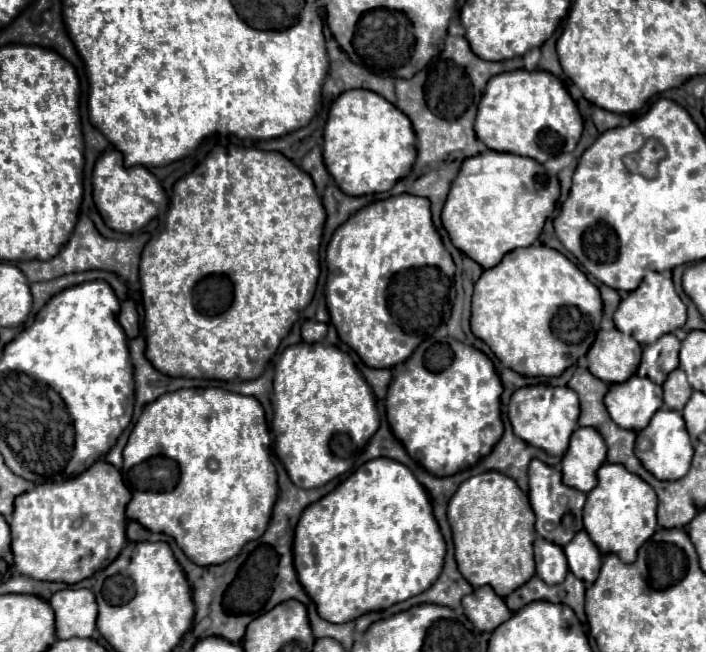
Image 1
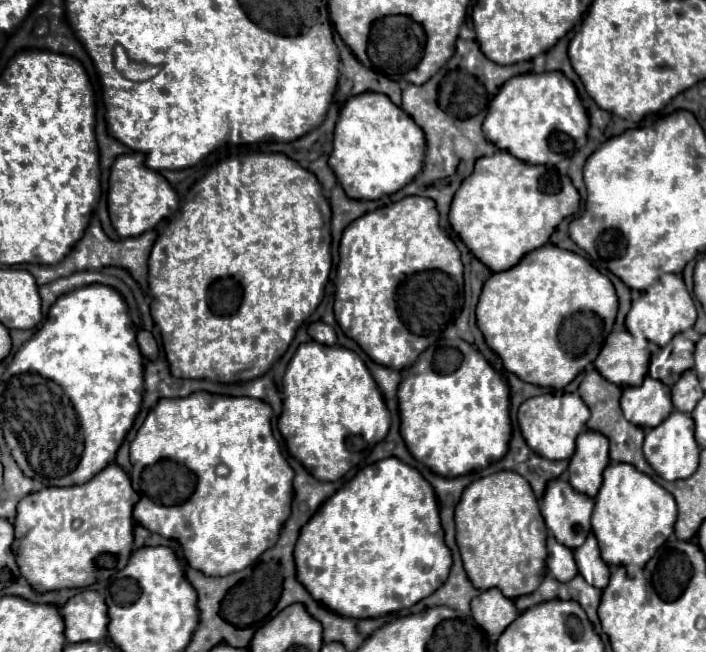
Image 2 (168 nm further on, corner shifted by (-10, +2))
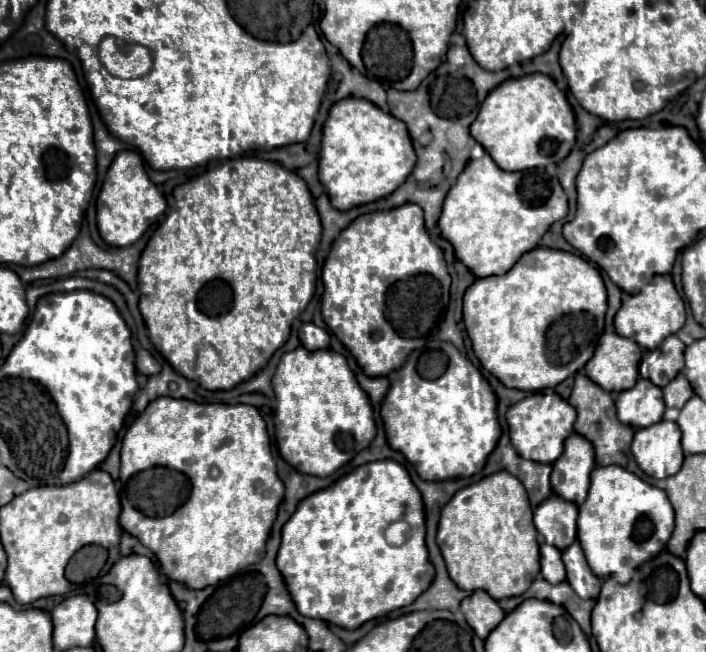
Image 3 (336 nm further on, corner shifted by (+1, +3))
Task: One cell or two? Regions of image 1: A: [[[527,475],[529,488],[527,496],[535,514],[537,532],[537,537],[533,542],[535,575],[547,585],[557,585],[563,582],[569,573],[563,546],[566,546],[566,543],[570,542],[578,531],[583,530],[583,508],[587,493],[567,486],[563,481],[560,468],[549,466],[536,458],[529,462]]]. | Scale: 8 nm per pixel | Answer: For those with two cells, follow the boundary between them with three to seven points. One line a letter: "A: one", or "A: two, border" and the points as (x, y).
A: two, border (537, 535), (550, 541), (562, 547)

